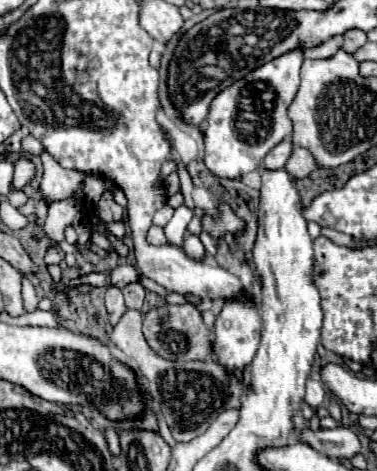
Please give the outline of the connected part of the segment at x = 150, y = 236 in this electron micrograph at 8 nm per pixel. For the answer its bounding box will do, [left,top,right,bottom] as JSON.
[147,227,167,245]

